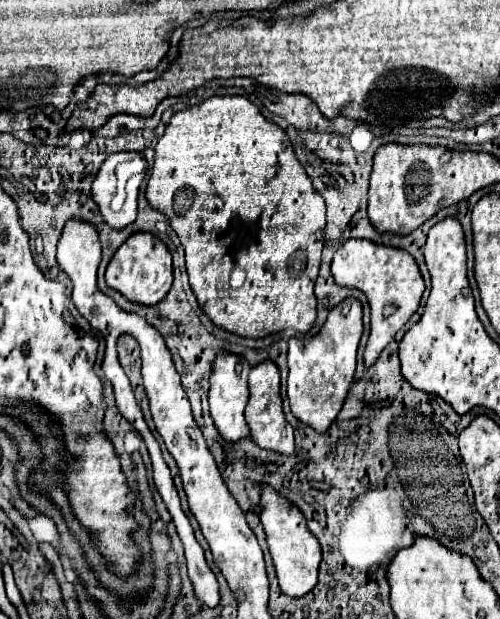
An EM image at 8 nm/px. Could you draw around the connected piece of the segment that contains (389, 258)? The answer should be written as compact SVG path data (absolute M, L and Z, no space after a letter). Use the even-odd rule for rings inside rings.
M350 239L338 251L334 253L332 259L332 275L334 281L342 287L354 287L360 289L370 305L370 337L364 349L364 365L372 367L382 353L382 349L394 339L396 331L402 329L408 319L416 313L420 305L420 297L424 293L424 279L420 275L420 269L404 249L394 249L394 247L384 247L384 245L374 245L370 241L358 241ZM394 303L396 313L390 317L384 317L384 305Z

